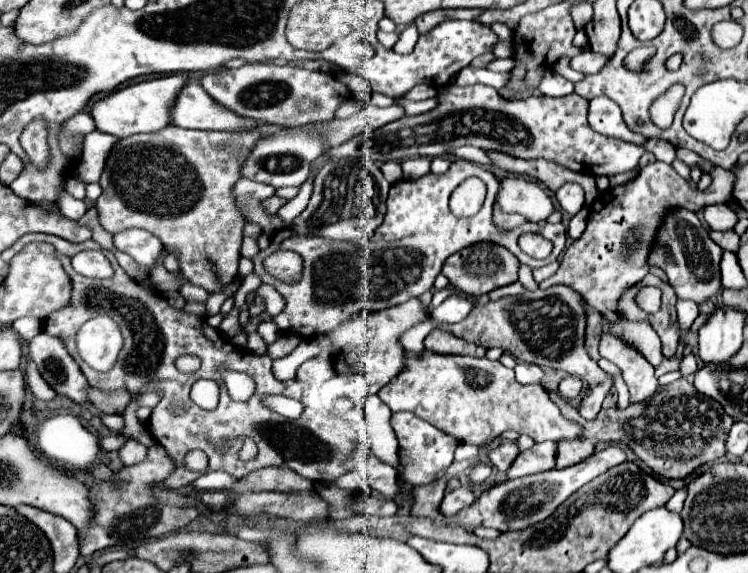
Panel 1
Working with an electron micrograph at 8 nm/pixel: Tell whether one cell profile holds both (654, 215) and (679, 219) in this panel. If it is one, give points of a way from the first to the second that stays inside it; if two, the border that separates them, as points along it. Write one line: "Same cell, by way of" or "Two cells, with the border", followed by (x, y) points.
Two cells, with the border (651, 267), (648, 262), (649, 253), (652, 251), (657, 233), (660, 231), (665, 217), (677, 209), (686, 209), (687, 211), (700, 214)

